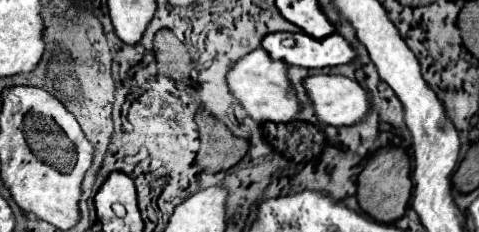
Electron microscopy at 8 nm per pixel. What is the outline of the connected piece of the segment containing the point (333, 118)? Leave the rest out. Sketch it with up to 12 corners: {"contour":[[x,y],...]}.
{"contour":[[343,75],[305,87],[327,125],[353,125],[371,109],[367,91]]}

